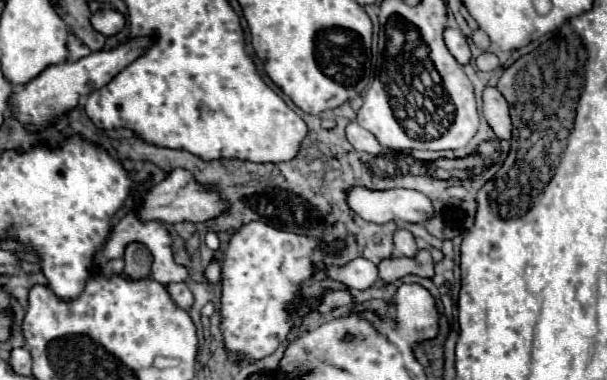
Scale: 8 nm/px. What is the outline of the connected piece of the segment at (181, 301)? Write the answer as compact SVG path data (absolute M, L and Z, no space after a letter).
M170 282L170 284L166 284L166 290L168 290L170 298L174 300L176 308L188 312L194 306L194 296L192 296L192 292L190 292L190 288L188 288L186 282L180 282L180 284Z

